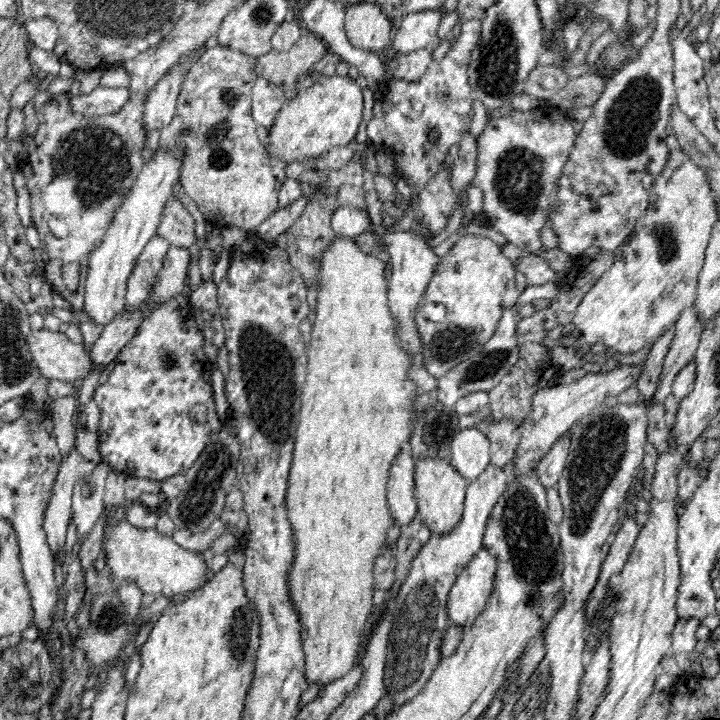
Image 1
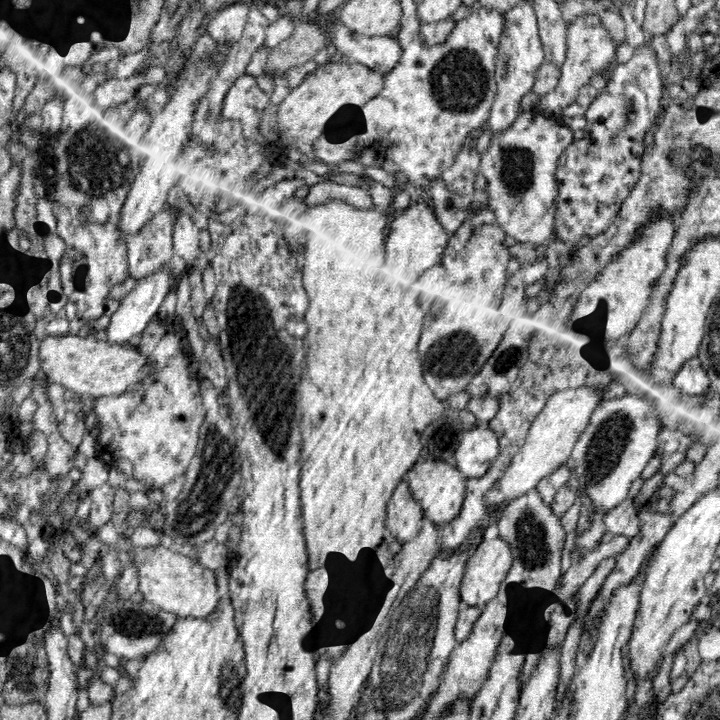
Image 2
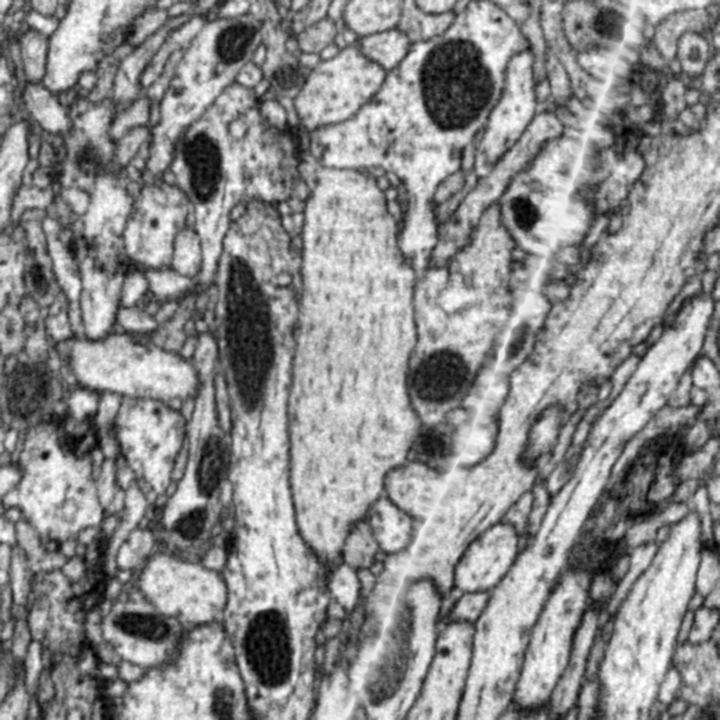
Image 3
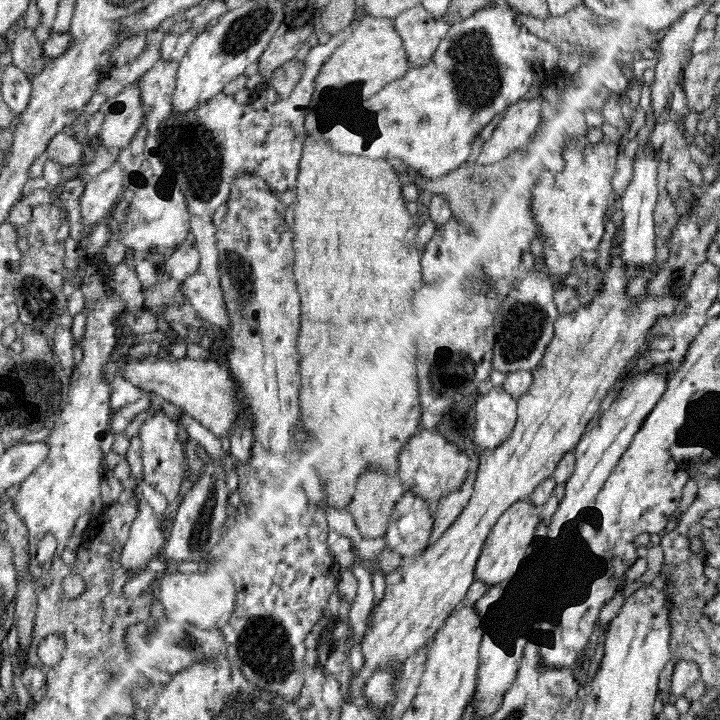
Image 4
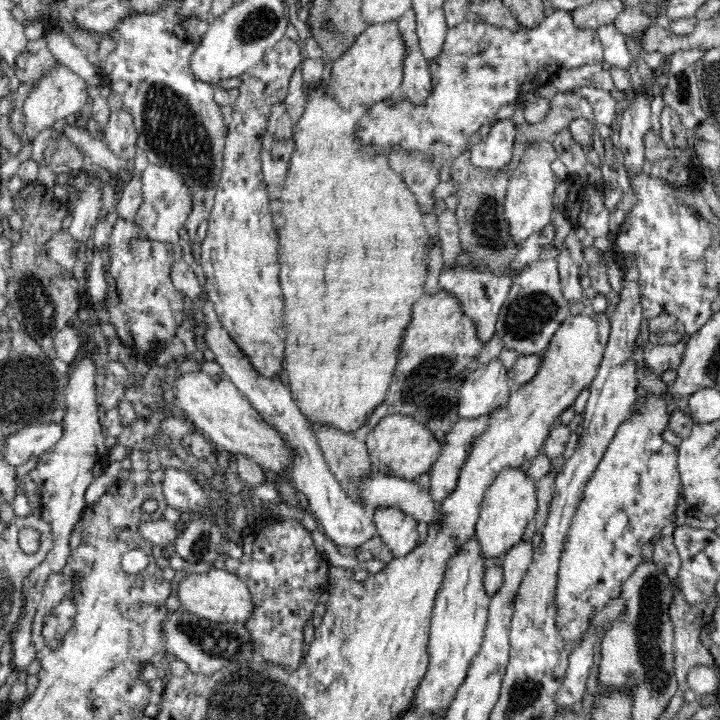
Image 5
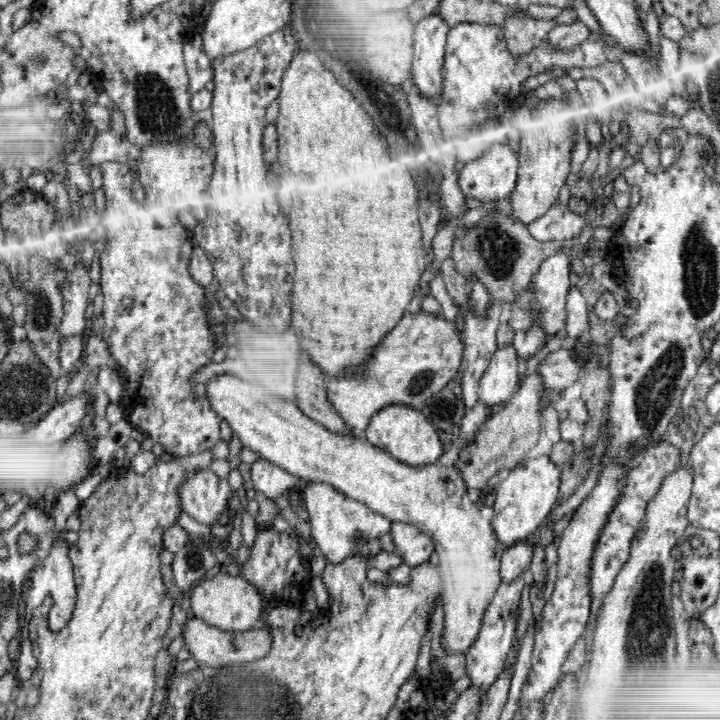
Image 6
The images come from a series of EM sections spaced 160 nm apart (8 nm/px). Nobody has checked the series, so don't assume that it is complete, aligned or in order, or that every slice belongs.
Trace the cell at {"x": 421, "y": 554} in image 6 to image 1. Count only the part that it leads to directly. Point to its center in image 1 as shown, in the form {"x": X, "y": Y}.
{"x": 402, "y": 501}

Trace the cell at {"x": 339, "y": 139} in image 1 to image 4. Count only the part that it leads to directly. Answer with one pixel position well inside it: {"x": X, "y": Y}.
{"x": 373, "y": 57}

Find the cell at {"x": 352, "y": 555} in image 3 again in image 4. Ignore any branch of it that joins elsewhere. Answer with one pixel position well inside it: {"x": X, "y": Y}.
{"x": 377, "y": 495}

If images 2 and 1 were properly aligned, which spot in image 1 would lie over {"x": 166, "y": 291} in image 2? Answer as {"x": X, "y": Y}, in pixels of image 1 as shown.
{"x": 164, "y": 300}

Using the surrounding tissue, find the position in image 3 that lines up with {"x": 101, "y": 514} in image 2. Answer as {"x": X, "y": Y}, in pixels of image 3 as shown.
{"x": 100, "y": 514}

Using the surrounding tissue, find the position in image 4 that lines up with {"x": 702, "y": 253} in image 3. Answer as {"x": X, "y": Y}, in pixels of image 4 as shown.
{"x": 695, "y": 267}

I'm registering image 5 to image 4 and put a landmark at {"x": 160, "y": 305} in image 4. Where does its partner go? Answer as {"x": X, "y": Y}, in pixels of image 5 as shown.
{"x": 152, "y": 310}

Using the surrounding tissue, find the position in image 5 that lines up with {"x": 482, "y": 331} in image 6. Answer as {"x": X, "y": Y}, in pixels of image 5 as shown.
{"x": 481, "y": 325}

